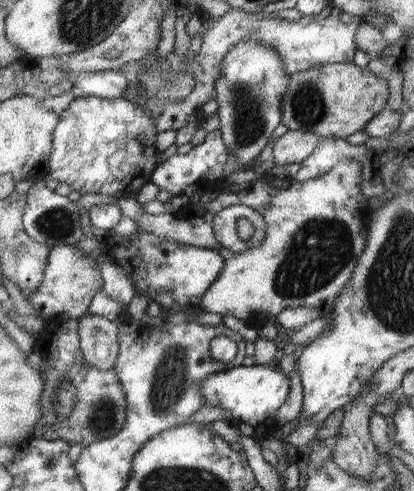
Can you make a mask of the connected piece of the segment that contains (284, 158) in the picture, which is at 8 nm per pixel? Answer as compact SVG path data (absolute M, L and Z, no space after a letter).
M289 129L273 146L272 164L297 164L313 154L320 141L317 133Z

